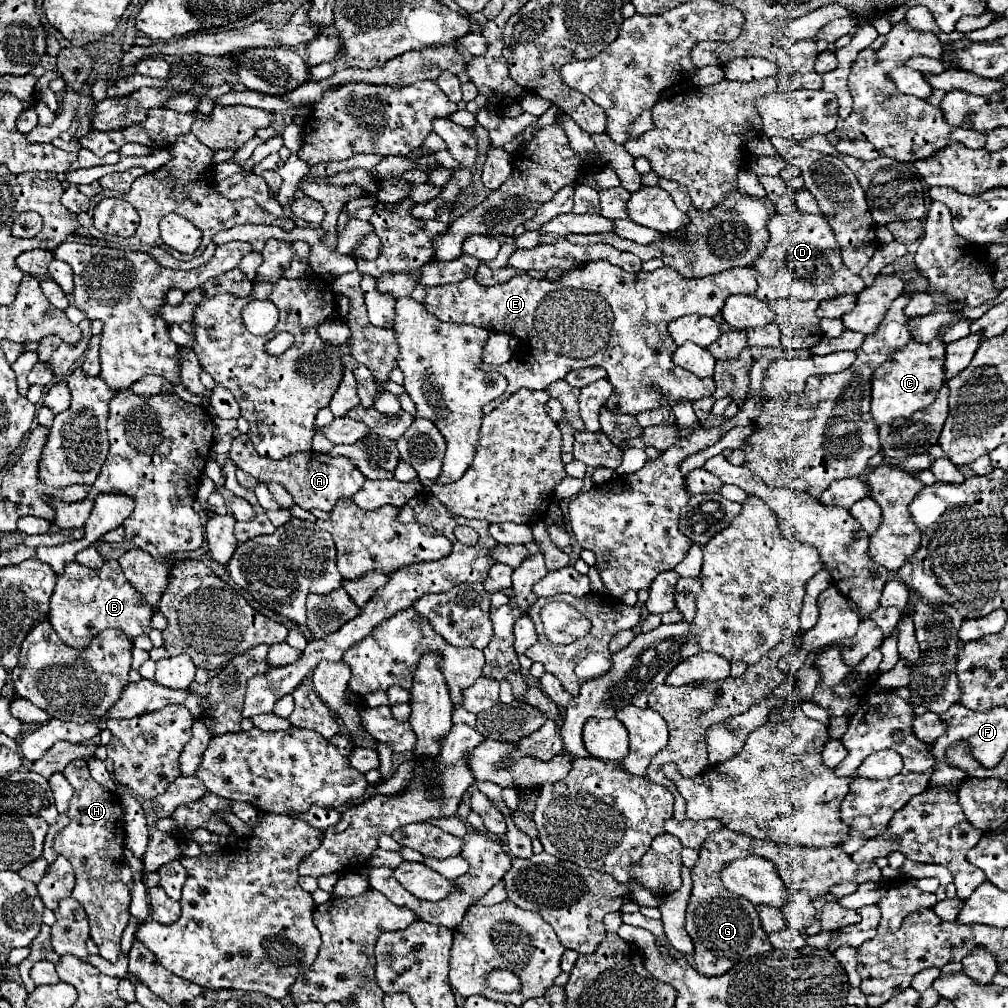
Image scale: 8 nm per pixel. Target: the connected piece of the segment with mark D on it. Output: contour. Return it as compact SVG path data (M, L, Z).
M778 214L770 220L770 240L768 242L780 242L778 244L768 244L762 256L752 264L760 276L758 276L758 290L754 296L760 300L778 300L778 298L798 298L798 300L830 300L838 294L860 294L864 288L864 280L856 274L852 274L840 254L838 254L838 242L834 238L834 232L830 230L826 218L822 214Z

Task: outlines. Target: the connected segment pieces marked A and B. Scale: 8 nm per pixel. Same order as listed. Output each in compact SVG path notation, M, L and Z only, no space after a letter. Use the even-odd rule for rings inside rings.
M246 434L234 438L232 448L230 448L230 458L238 468L252 474L260 482L264 482L264 484L278 482L280 486L284 486L292 494L294 502L304 510L318 508L324 512L332 512L334 504L340 498L352 498L364 484L364 476L360 474L360 470L356 466L352 466L350 462L346 462L346 458L330 458L328 454L302 452L302 454L292 454L292 458L274 462L270 458L262 458L254 450L254 446Z
M78 562L66 564L64 572L58 576L52 598L50 598L50 624L72 648L86 648L96 634L106 628L120 628L130 638L148 634L152 610L148 604L138 604L138 590L134 590L124 574L114 564L104 564L100 570L86 568Z

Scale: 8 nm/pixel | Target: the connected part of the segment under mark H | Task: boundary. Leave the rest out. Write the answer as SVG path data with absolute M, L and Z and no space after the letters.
M72 760L64 768L64 776L74 788L68 818L70 824L60 830L54 840L54 850L62 854L76 872L76 886L72 896L82 904L90 922L90 938L98 946L98 954L116 962L120 954L120 938L130 920L130 888L122 884L120 870L124 866L123 810L119 797L100 786L88 772L84 760Z

